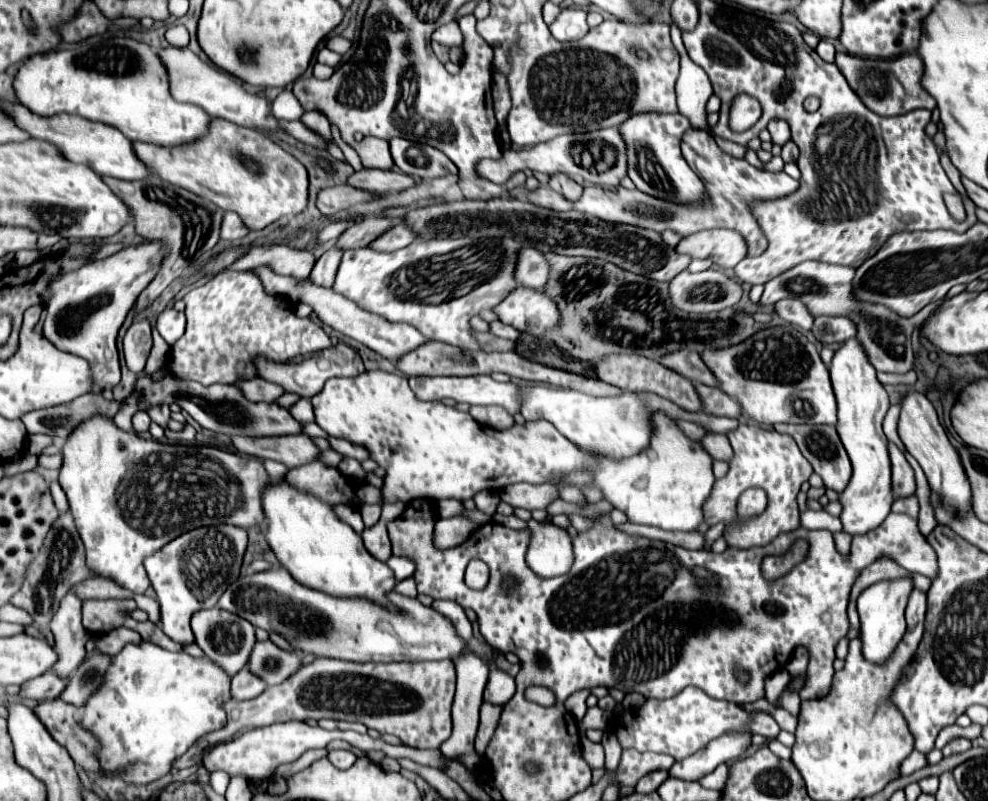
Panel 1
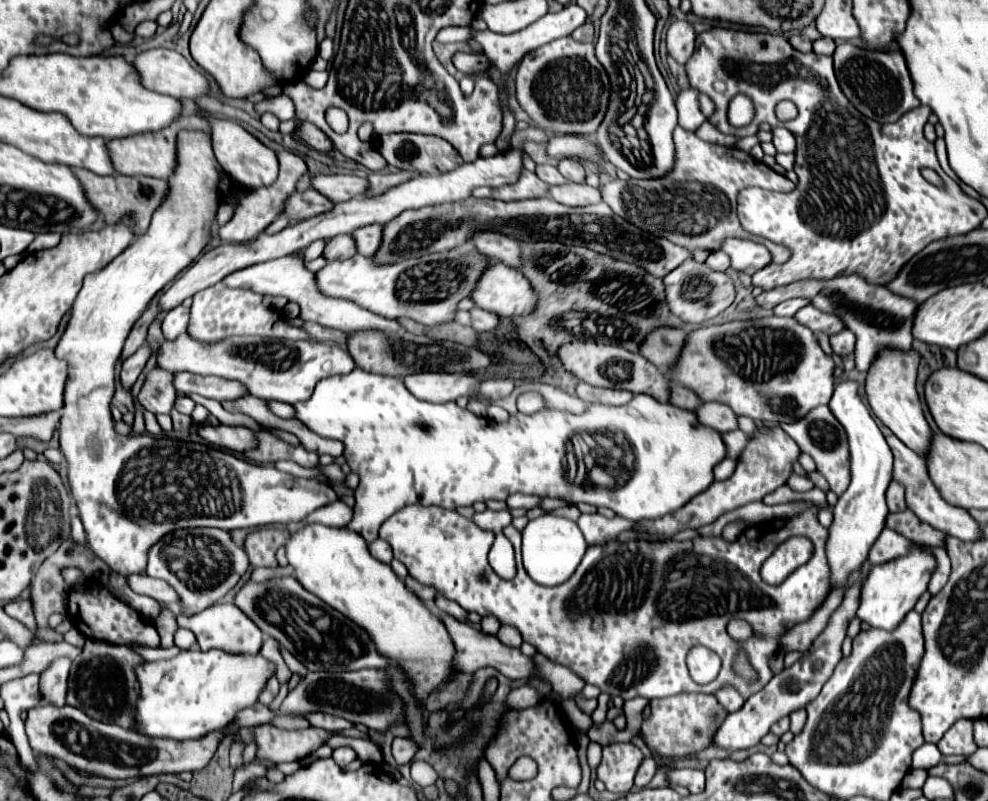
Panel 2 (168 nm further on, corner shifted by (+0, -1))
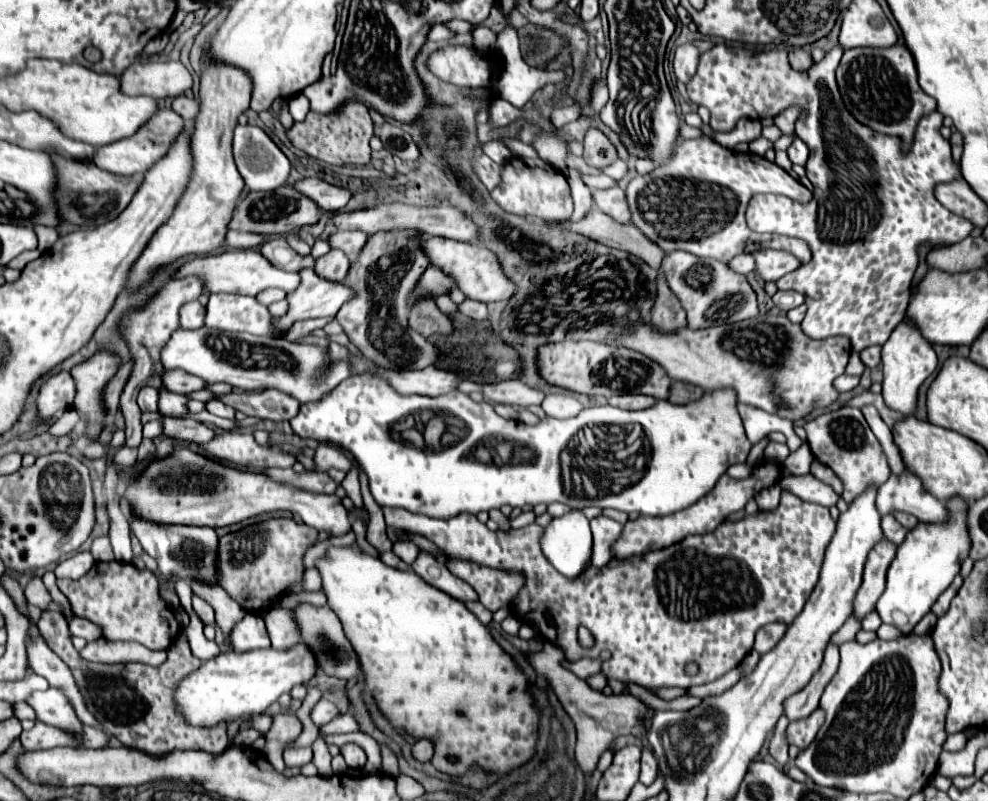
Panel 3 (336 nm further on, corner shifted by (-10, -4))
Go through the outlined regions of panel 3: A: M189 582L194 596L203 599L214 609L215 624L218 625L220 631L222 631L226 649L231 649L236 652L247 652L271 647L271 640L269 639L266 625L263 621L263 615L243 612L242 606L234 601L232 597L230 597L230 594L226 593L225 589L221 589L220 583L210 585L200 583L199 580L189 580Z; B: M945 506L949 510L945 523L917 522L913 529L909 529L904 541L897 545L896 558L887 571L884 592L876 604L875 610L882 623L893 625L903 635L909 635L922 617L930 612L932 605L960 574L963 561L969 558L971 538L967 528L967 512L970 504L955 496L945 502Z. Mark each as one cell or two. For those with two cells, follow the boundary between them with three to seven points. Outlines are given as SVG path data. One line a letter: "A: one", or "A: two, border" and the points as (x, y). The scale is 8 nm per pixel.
A: two, border (247, 613), (229, 632), (227, 639), (230, 643), (230, 648)
B: one

